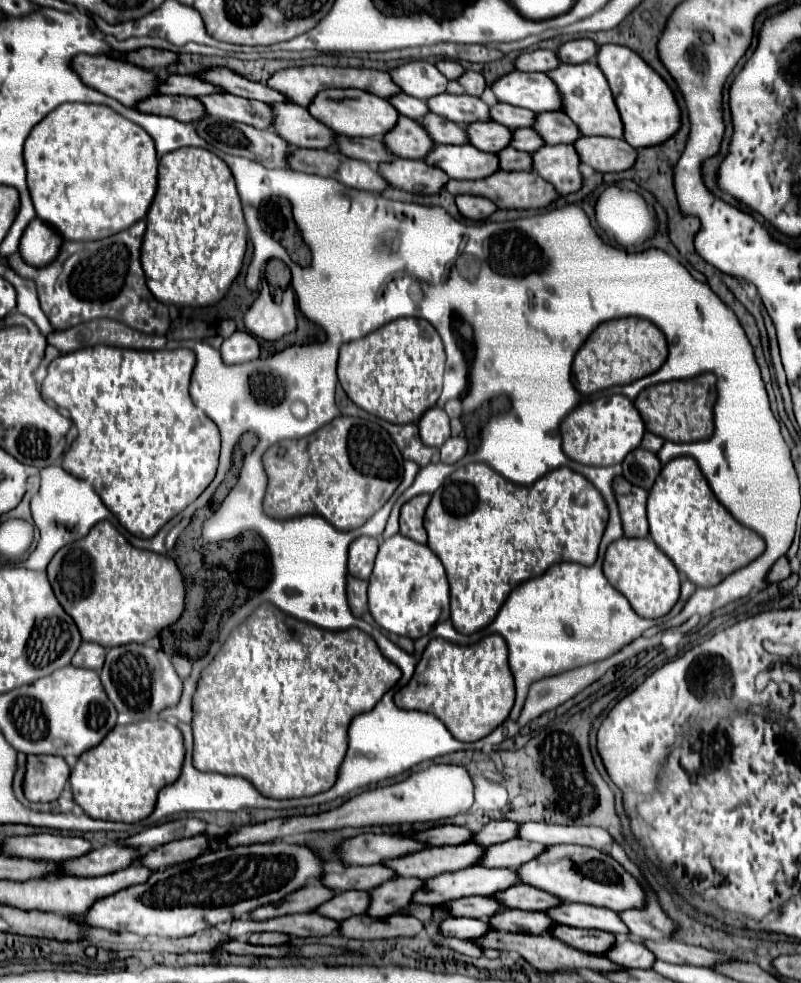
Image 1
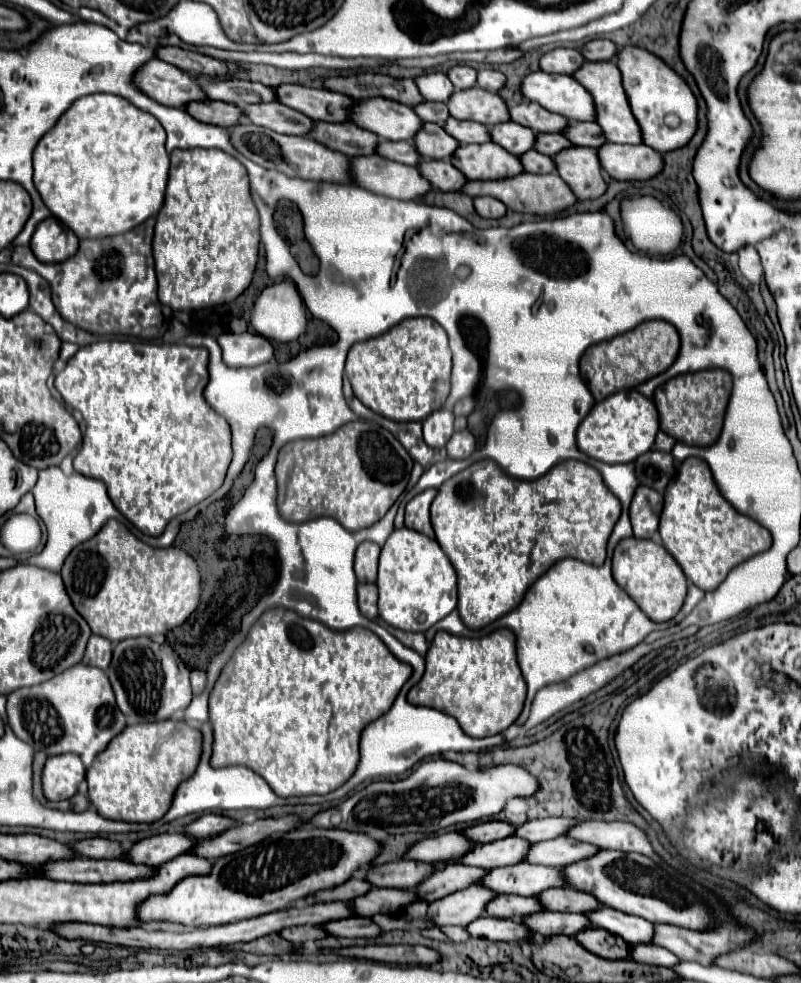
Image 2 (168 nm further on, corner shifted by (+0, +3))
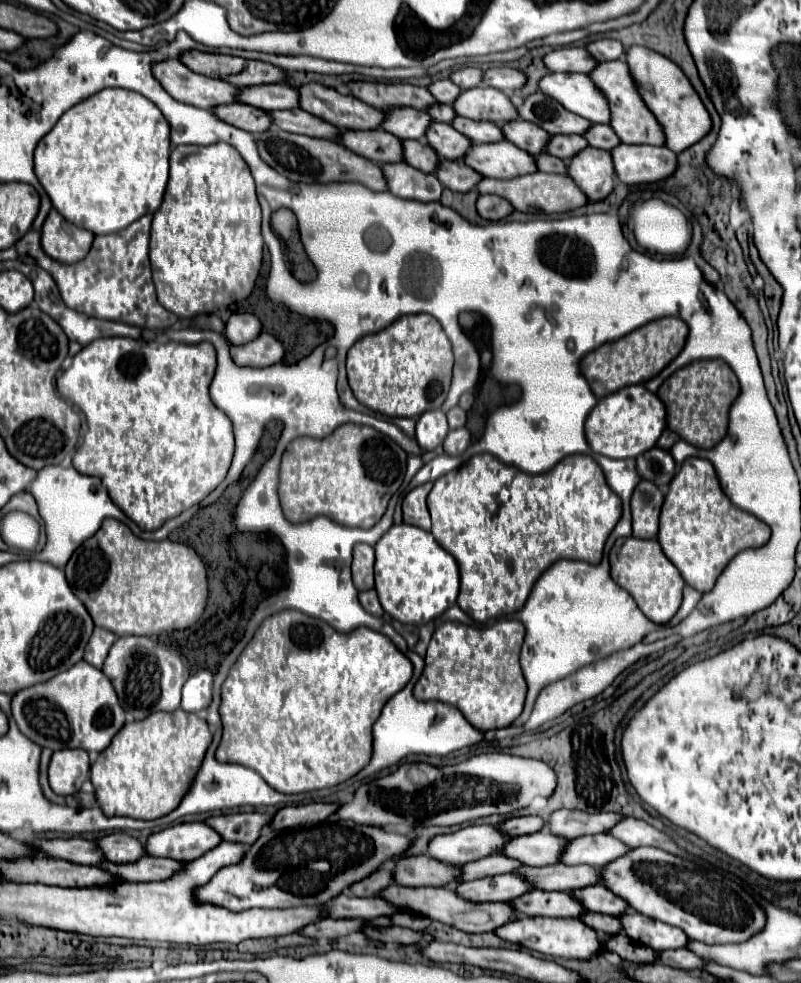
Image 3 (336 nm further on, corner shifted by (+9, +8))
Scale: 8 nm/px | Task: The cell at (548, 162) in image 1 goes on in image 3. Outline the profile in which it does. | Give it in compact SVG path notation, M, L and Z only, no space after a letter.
M585 147L581 153L571 157L569 177L587 195L589 201L605 199L613 189L613 163L611 153L595 147Z

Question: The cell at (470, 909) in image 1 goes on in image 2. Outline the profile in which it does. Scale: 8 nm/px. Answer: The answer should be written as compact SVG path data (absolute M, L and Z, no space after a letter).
M502 894L486 906L486 914L492 918L516 918L522 920L530 914L542 912L542 904L538 898L524 898L524 896L512 896L512 894Z

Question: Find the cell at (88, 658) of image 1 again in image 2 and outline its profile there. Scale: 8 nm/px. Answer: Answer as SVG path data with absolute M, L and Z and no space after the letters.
M92 636L82 662L106 670L110 660L112 660L112 642L102 638L102 636Z

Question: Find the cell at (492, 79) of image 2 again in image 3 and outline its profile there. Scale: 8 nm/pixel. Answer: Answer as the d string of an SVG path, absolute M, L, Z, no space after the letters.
M491 67L491 69L483 71L481 83L485 87L495 87L503 93L511 93L525 83L525 75L517 69L511 69L511 67Z

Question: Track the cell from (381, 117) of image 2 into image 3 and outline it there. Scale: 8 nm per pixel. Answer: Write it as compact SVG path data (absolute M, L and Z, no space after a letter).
M395 107L385 111L381 129L397 135L399 139L423 139L429 123L431 117L425 111L413 107Z

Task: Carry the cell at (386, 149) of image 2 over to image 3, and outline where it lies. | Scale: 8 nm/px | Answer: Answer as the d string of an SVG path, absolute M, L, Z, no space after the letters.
M403 141L403 161L413 165L419 171L433 173L437 167L437 153L425 141Z

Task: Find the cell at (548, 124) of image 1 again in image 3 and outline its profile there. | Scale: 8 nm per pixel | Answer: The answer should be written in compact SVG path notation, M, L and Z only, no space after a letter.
M591 125L585 133L583 133L583 137L587 139L587 143L591 145L591 147L597 147L597 149L613 149L617 143L619 143L619 139L617 139L617 135L613 133L613 129L609 127L609 125Z

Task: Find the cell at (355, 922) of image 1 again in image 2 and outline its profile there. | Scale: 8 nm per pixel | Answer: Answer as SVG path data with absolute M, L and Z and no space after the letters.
M474 884L466 890L454 892L446 898L440 898L428 906L428 918L436 922L438 926L456 924L456 926L468 926L476 918L482 918L486 914L486 904L492 902L498 894L482 884Z

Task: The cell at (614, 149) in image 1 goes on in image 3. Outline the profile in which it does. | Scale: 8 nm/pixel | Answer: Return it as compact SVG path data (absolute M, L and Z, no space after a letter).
M619 143L611 157L617 179L629 185L665 179L675 169L675 155L667 147Z

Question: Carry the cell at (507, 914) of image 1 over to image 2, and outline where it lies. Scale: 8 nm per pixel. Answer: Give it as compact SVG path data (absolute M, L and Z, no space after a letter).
M548 910L534 914L532 918L526 916L524 924L530 926L530 930L540 934L542 938L556 936L556 934L574 938L578 932L592 926L592 922L590 922L590 918L586 918L586 914L564 914L564 912L548 912Z

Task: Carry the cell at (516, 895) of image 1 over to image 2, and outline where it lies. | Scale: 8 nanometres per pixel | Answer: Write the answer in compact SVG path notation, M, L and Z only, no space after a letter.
M552 888L542 892L540 902L546 910L556 910L556 912L590 912L598 910L600 902L592 894L584 894L574 888Z

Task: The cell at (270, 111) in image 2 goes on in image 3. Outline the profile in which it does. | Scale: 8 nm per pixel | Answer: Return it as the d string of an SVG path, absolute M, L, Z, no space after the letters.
M295 107L287 111L269 111L273 125L277 125L283 131L289 133L299 133L299 135L309 135L309 137L323 137L323 139L335 139L339 131L325 123L323 119Z

